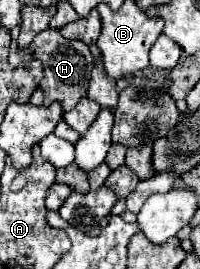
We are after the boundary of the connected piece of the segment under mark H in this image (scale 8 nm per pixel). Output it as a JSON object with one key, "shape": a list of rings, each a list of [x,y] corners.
{"shape":[[[48,28],[48,30],[40,32],[32,40],[32,44],[26,50],[22,50],[22,54],[26,54],[26,58],[38,58],[44,66],[44,78],[40,82],[40,88],[44,92],[46,106],[52,102],[60,102],[64,106],[64,110],[70,110],[78,104],[78,100],[82,96],[86,96],[94,58],[90,54],[90,48],[82,40],[66,40],[58,30]]]}

